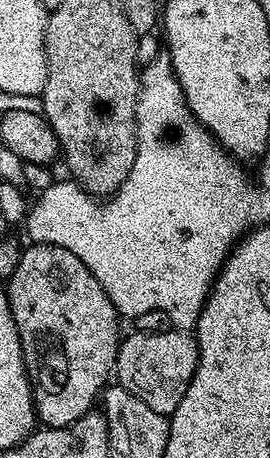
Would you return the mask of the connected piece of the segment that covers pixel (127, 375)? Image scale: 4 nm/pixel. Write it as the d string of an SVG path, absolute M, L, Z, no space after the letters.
M172 328L168 333L128 332L119 342L114 376L118 384L128 389L141 403L153 411L170 415L181 403L199 362L199 345L190 332Z

